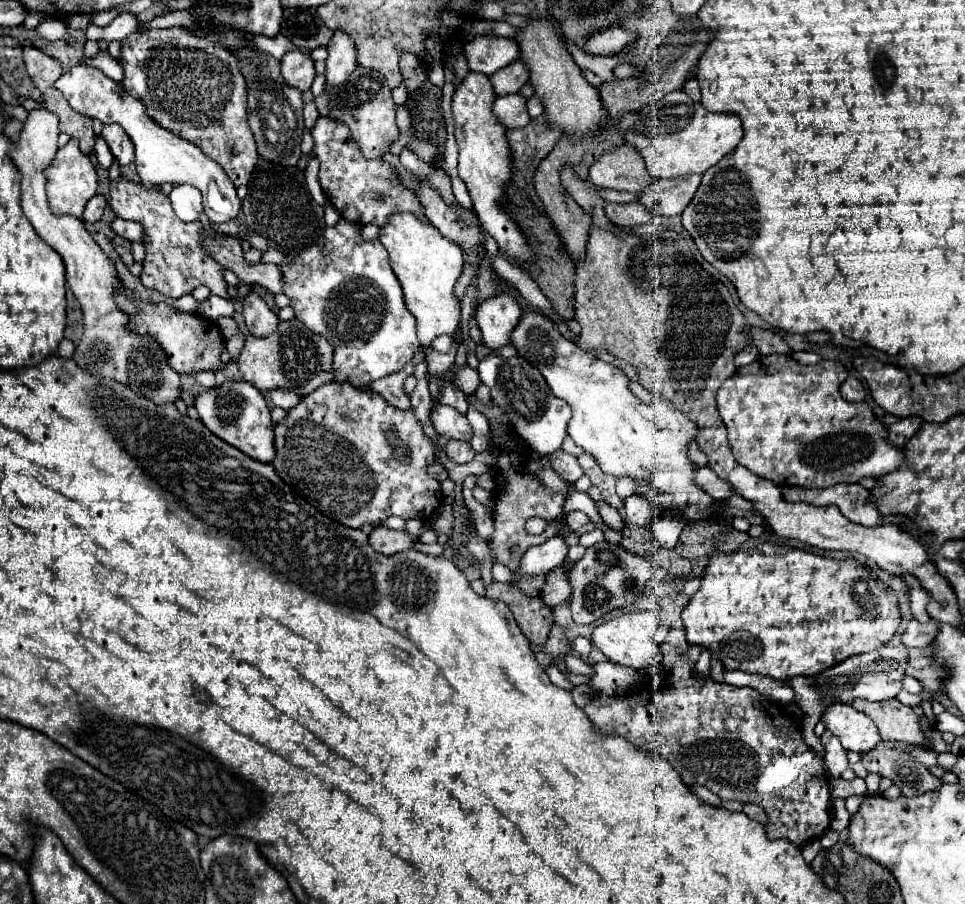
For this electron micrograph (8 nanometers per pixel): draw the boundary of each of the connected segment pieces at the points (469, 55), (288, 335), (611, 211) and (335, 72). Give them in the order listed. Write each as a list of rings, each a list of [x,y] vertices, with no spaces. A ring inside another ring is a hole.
[[[476,36],[474,40],[466,42],[462,50],[468,68],[474,72],[482,72],[486,76],[512,64],[520,56],[518,44],[502,36]]]
[[[292,318],[288,322],[280,322],[276,328],[276,334],[270,334],[266,338],[254,338],[252,334],[246,334],[244,350],[238,358],[238,368],[240,368],[242,380],[254,384],[258,390],[284,388],[300,396],[306,396],[316,388],[320,388],[322,384],[328,384],[334,380],[332,352],[334,348],[330,346],[330,342],[326,342],[326,338],[302,326],[298,318]]]
[[[632,202],[632,204],[606,204],[606,216],[616,226],[624,226],[624,228],[648,224],[648,220],[652,218],[650,210],[646,210],[646,206],[642,206],[640,202]]]
[[[336,30],[330,44],[328,44],[328,60],[326,60],[326,88],[342,86],[346,78],[356,68],[356,50],[348,34]]]

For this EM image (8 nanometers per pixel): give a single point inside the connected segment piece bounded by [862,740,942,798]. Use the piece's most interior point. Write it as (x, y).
(894, 760)

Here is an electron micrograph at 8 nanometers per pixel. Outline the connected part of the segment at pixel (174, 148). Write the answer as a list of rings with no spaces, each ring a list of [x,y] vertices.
[[[74,66],[66,70],[58,82],[56,88],[66,96],[68,104],[78,110],[84,116],[98,118],[104,124],[116,122],[120,124],[130,140],[136,146],[136,162],[138,164],[138,176],[142,186],[160,186],[171,183],[173,185],[192,184],[196,186],[204,196],[204,212],[210,218],[212,224],[224,224],[236,218],[240,210],[240,198],[236,196],[236,188],[226,176],[226,172],[208,156],[202,154],[200,148],[194,144],[182,140],[180,136],[164,130],[158,126],[152,118],[148,118],[144,104],[132,96],[128,96],[112,78],[108,78],[98,68],[90,66]]]

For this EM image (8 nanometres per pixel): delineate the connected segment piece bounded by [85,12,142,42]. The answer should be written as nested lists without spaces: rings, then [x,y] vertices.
[[[122,12],[118,14],[112,24],[108,24],[106,28],[98,28],[94,24],[88,24],[85,30],[85,34],[88,40],[106,40],[106,42],[112,42],[112,40],[122,40],[134,32],[140,32],[140,20],[136,14],[132,12]]]

